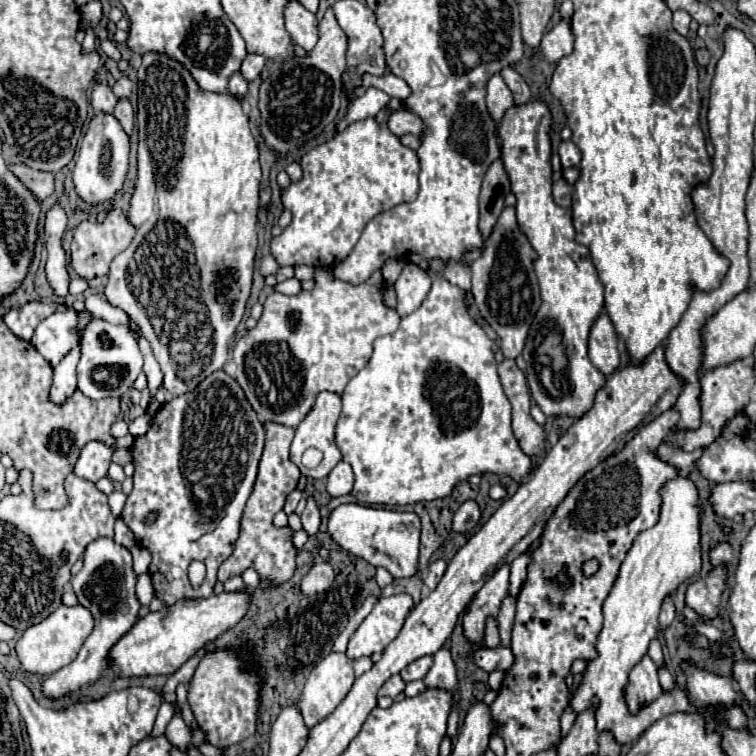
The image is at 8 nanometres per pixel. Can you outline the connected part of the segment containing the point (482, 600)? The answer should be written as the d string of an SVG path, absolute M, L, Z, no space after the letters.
M504 565L498 569L478 593L474 593L468 611L462 617L462 627L464 627L464 637L476 645L484 641L484 629L486 629L486 619L496 617L498 609L508 595L510 587L510 565Z

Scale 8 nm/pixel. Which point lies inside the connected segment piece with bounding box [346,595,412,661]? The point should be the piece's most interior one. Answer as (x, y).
(383, 624)

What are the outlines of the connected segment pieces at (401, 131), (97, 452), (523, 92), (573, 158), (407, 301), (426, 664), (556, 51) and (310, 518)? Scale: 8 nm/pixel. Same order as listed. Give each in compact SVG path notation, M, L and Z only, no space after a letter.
M400 109L400 111L392 113L392 115L390 115L390 121L388 121L388 127L390 127L390 131L392 131L394 135L398 135L398 137L402 137L402 135L406 135L406 133L422 135L422 133L426 131L424 121L422 121L418 115L410 113L408 109Z
M90 441L82 449L82 455L80 455L80 459L78 459L76 467L74 467L74 475L80 477L80 479L98 483L108 473L112 451L114 449L108 449L100 441Z
M508 66L500 72L506 85L511 90L516 105L524 104L530 99L530 89L521 75Z
M562 141L558 155L560 155L562 167L576 167L580 163L580 151L576 149L576 145L572 141Z
M412 263L404 265L402 275L398 277L398 281L394 285L396 295L398 295L398 305L396 305L398 315L406 317L412 311L416 311L422 305L424 297L428 295L430 285L432 285L430 275L424 269L420 269L418 265L412 265Z
M426 655L426 657L420 657L420 659L412 661L408 667L404 667L404 669L400 671L400 675L404 677L406 683L408 683L408 681L414 681L414 679L424 679L424 675L426 675L428 669L430 669L430 665L432 665L432 657Z
M560 21L550 31L546 31L542 35L540 51L542 51L542 57L546 61L550 61L550 63L556 63L560 57L564 57L564 53L570 53L572 51L570 23L568 21Z
M310 495L306 497L306 509L302 513L302 527L306 529L308 535L316 535L318 527L320 527L320 513L318 513L314 497L310 497Z

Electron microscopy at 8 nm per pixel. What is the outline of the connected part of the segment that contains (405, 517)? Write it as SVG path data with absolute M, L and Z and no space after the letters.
M360 503L338 505L328 517L328 535L352 555L362 557L376 567L388 569L394 579L414 577L418 573L420 519L416 513L402 513Z

